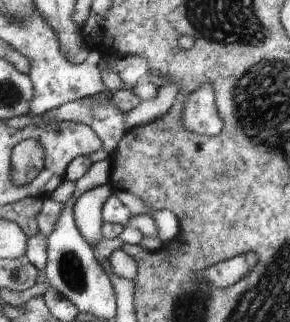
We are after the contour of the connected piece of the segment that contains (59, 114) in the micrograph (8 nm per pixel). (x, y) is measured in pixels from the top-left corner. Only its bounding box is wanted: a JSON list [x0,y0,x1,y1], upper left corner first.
[46,97,126,156]

